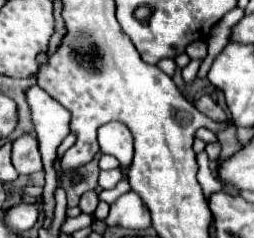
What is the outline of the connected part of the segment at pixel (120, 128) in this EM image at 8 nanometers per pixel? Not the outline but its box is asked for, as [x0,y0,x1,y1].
[99,121,133,167]

